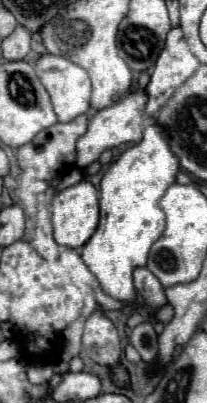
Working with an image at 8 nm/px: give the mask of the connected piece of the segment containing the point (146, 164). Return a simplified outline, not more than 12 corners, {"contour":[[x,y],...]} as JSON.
{"contour":[[158,124],[104,172],[84,264],[134,302],[178,158]]}

